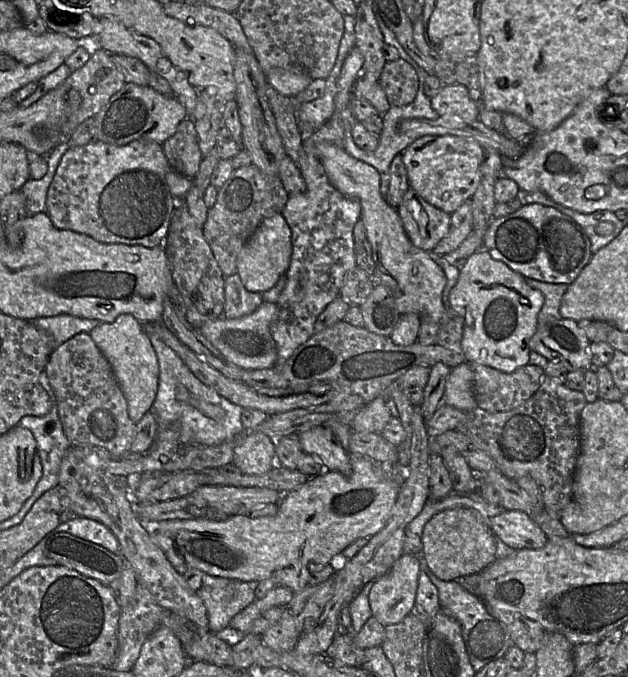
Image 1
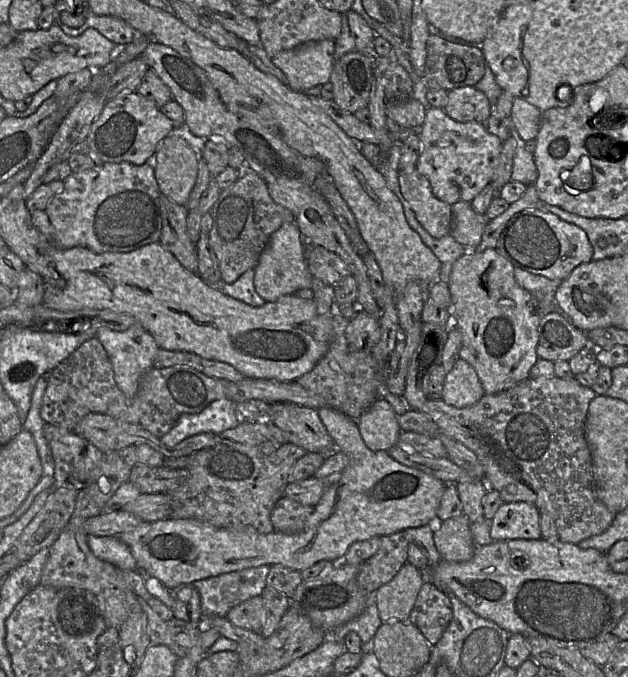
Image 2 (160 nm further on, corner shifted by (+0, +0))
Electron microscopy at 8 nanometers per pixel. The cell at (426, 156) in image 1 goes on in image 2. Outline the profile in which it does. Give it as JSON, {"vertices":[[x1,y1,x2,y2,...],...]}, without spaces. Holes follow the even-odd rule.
{"vertices":[[430,106,418,134,421,150,416,170,429,180,432,193,439,200,451,206,460,201,471,202,491,182,503,142,499,137,487,131,485,123,458,122,450,118,444,109]]}

